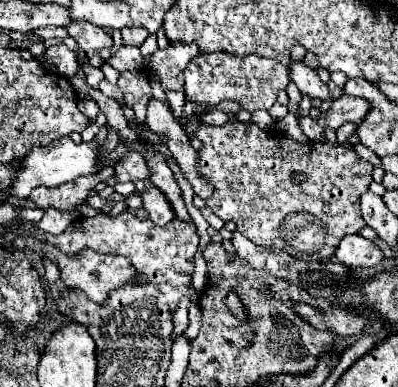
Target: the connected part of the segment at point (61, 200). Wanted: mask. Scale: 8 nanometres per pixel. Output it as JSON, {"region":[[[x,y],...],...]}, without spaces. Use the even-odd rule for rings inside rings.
{"region":[[[100,166],[100,174],[90,174],[88,178],[76,178],[76,182],[66,182],[64,186],[54,186],[54,188],[36,188],[32,190],[30,198],[36,202],[36,206],[48,210],[48,208],[58,208],[58,210],[74,210],[78,208],[88,194],[92,192],[92,188],[98,182],[108,180],[114,174],[114,170],[110,166]]]}

